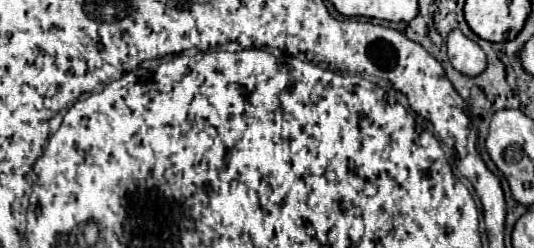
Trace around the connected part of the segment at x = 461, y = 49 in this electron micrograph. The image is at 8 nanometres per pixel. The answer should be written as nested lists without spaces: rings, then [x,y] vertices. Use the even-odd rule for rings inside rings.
[[[459,28],[451,30],[447,36],[447,54],[451,64],[467,76],[477,76],[487,68],[487,58],[481,46],[469,40]]]

